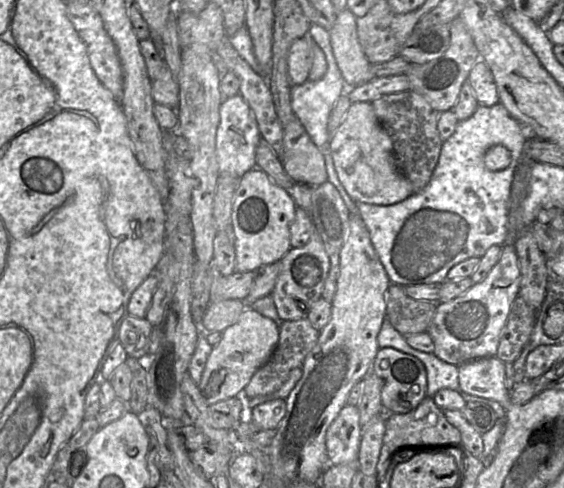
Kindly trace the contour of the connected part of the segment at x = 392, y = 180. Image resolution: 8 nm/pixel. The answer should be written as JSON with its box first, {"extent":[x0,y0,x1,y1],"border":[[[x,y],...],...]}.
{"extent":[327,102,414,205],"border":[[[372,102],[352,103],[327,145],[338,179],[356,203],[392,205],[414,194],[410,180],[397,167],[393,143],[380,124]]]}

